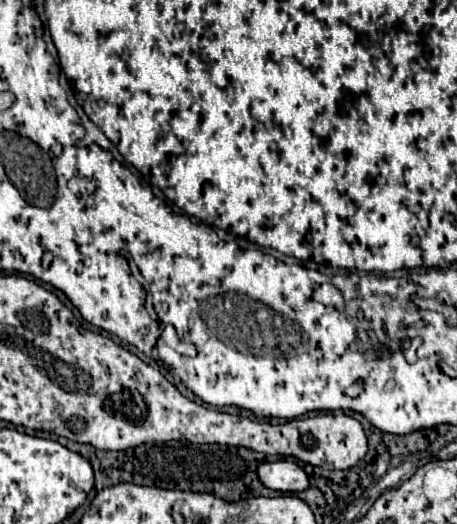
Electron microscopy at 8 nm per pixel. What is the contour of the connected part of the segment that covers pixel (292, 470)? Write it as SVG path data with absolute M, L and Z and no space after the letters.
M294 460L264 462L258 466L258 476L266 488L276 492L302 492L310 486L306 472Z

